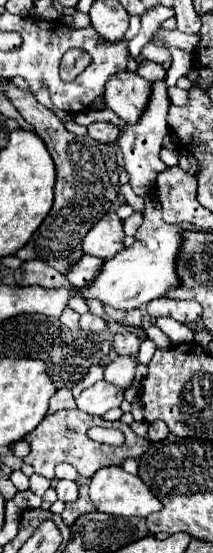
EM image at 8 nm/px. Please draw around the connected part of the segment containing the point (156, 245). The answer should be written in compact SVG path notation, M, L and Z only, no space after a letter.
M151 194L145 196L145 204L147 204L145 218L135 234L135 244L117 252L115 258L105 260L105 266L97 276L97 282L93 282L93 286L85 290L79 290L77 296L99 298L103 304L109 304L113 308L131 310L131 308L141 308L147 302L165 296L169 288L179 286L177 256L183 246L185 230L163 222L161 210L157 210L157 200Z

